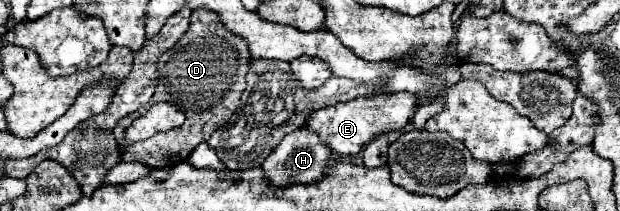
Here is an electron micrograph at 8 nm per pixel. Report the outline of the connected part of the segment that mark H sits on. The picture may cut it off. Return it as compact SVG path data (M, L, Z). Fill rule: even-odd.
M299 128L299 130L289 132L273 148L273 152L263 162L263 170L265 170L267 176L271 176L271 182L275 186L289 186L289 184L295 184L295 182L311 184L325 174L329 156L331 156L331 148L327 148L327 144L323 144L323 140L319 140L319 134L315 134L307 128Z

